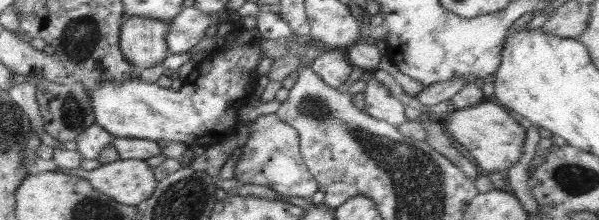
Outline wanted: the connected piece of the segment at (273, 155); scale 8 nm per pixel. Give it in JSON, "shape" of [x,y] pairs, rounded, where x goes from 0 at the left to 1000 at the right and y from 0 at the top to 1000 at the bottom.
{"shape":[[[461,514],[436,523],[422,555],[416,636],[402,668],[404,705],[392,755],[391,805],[406,836],[447,845],[474,895],[521,895],[533,864],[533,832],[504,732],[499,605],[484,564],[462,545]]]}

